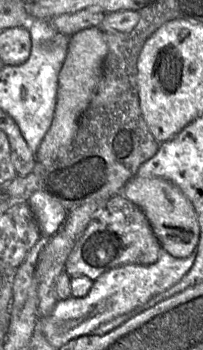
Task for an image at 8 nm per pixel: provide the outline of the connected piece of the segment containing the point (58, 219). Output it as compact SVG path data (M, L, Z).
M38 190L29 199L42 236L54 235L66 220L68 210L45 191Z

